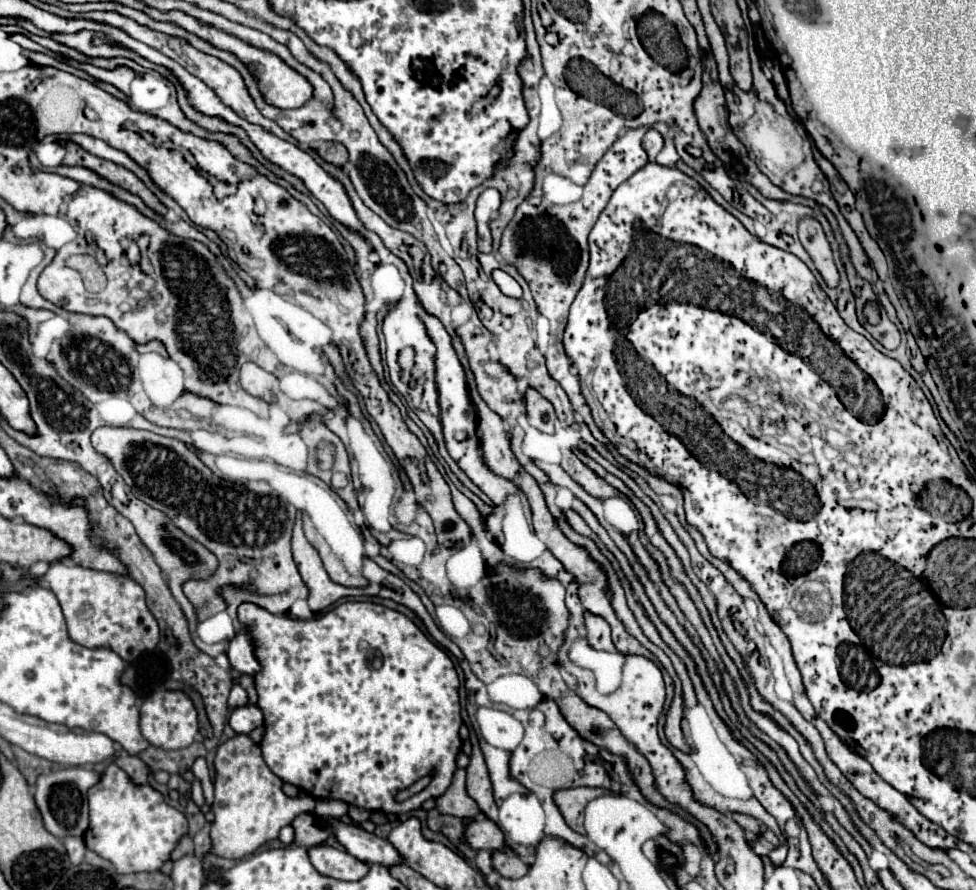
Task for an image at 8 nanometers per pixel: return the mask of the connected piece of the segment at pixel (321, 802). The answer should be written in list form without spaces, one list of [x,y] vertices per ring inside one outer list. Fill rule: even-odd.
[[[319,799],[314,813],[318,816],[340,818],[348,813],[349,805],[334,799]]]

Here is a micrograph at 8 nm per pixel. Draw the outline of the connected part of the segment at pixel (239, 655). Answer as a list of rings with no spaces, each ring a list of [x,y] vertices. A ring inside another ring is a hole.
[[[238,633],[226,651],[230,665],[234,671],[238,673],[248,673],[248,675],[256,675],[258,669],[262,667],[260,661],[256,659],[256,651],[254,651],[254,641],[250,635],[246,633]]]

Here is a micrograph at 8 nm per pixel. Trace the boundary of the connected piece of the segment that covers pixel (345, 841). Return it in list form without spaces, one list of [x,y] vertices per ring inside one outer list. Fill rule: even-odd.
[[[328,819],[328,823],[332,825],[336,839],[346,847],[346,851],[358,857],[360,861],[366,861],[370,865],[378,863],[386,867],[406,863],[404,857],[398,853],[398,849],[388,839],[380,839],[374,833],[368,833],[356,825],[346,825],[338,819]]]

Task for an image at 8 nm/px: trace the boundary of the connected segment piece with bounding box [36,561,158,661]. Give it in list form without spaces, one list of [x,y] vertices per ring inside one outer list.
[[[52,563],[44,575],[36,577],[38,585],[48,585],[56,595],[68,625],[70,639],[84,647],[110,647],[124,661],[138,659],[158,643],[158,623],[146,607],[146,593],[130,577],[78,567],[74,563]]]

